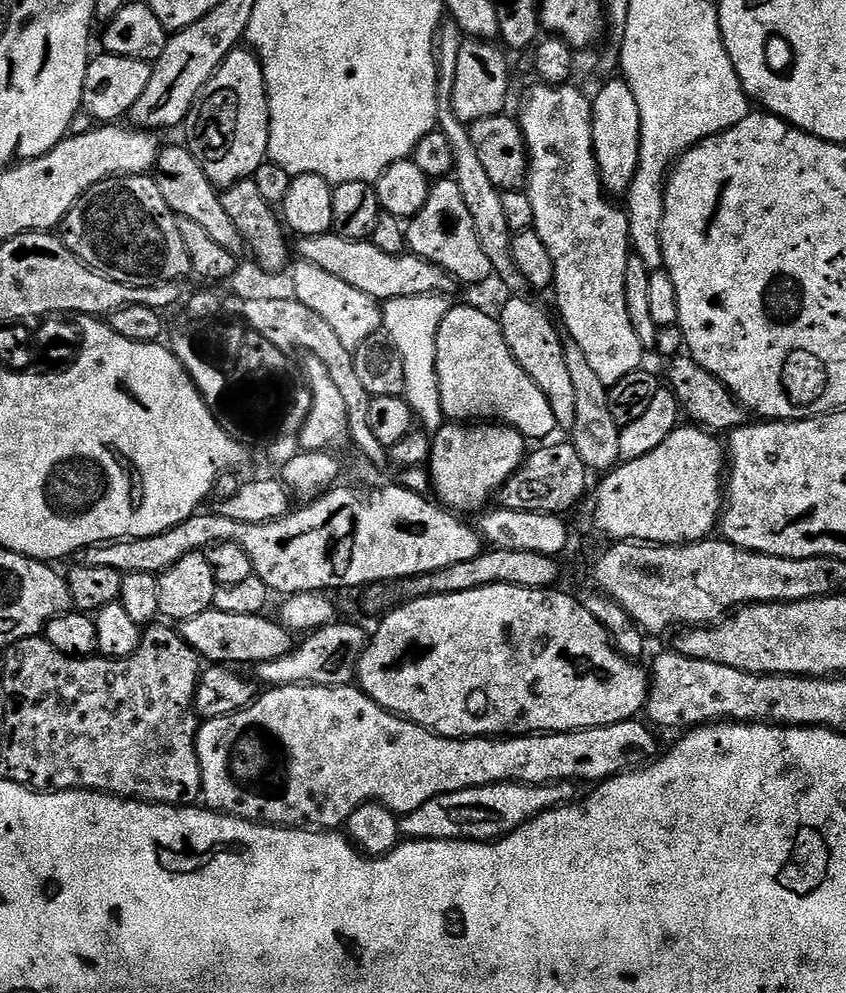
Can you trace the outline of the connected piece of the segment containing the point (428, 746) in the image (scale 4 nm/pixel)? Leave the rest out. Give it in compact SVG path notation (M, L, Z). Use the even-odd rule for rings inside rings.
M291 684L288 688L272 688L265 694L257 695L256 700L248 708L241 712L235 712L229 716L219 716L213 720L204 720L200 725L200 733L196 736L196 749L198 750L198 762L202 770L202 800L213 812L223 812L226 816L237 816L240 820L251 820L253 824L267 824L282 828L303 828L305 830L336 830L347 825L350 814L358 810L358 806L379 802L388 807L392 812L403 814L418 810L418 806L426 806L430 798L461 792L467 788L481 788L487 784L555 784L562 780L581 782L580 780L596 780L603 782L612 776L621 776L624 772L630 772L643 768L649 762L657 759L656 736L647 723L640 724L639 719L618 722L601 728L583 728L581 732L553 732L551 734L521 734L507 738L489 738L478 736L463 740L452 740L448 736L436 736L428 732L422 726L413 724L411 720L405 720L402 716L395 716L382 706L378 706L359 687L346 688L317 688L307 684Z

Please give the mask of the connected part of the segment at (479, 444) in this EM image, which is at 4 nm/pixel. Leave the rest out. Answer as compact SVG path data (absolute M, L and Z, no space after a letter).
M464 422L445 423L444 427L437 430L432 436L432 452L428 456L426 465L427 471L430 473L430 484L432 480L432 488L436 491L435 499L443 507L457 514L476 511L479 513L481 511L479 508L491 496L493 499L504 487L504 483L520 469L526 459L524 447L526 447L526 441L523 434L517 428L505 426L499 422L476 422L471 426Z

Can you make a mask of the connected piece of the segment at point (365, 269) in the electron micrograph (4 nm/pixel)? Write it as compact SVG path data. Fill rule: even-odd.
M335 234L302 236L295 241L294 252L299 259L322 266L326 274L342 278L342 282L362 290L362 294L370 294L370 298L377 302L432 298L458 288L457 281L452 279L449 272L426 262L421 256L386 254L386 250L378 250L371 240L347 240Z

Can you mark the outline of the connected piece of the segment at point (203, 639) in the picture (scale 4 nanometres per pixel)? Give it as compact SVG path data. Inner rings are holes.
M211 607L207 612L198 614L198 618L190 618L183 621L179 625L178 631L180 637L200 655L201 661L207 662L212 666L241 666L240 664L255 666L262 662L274 662L291 652L294 647L293 633L283 627L279 619L272 617L271 620L268 614L223 613L222 610Z

